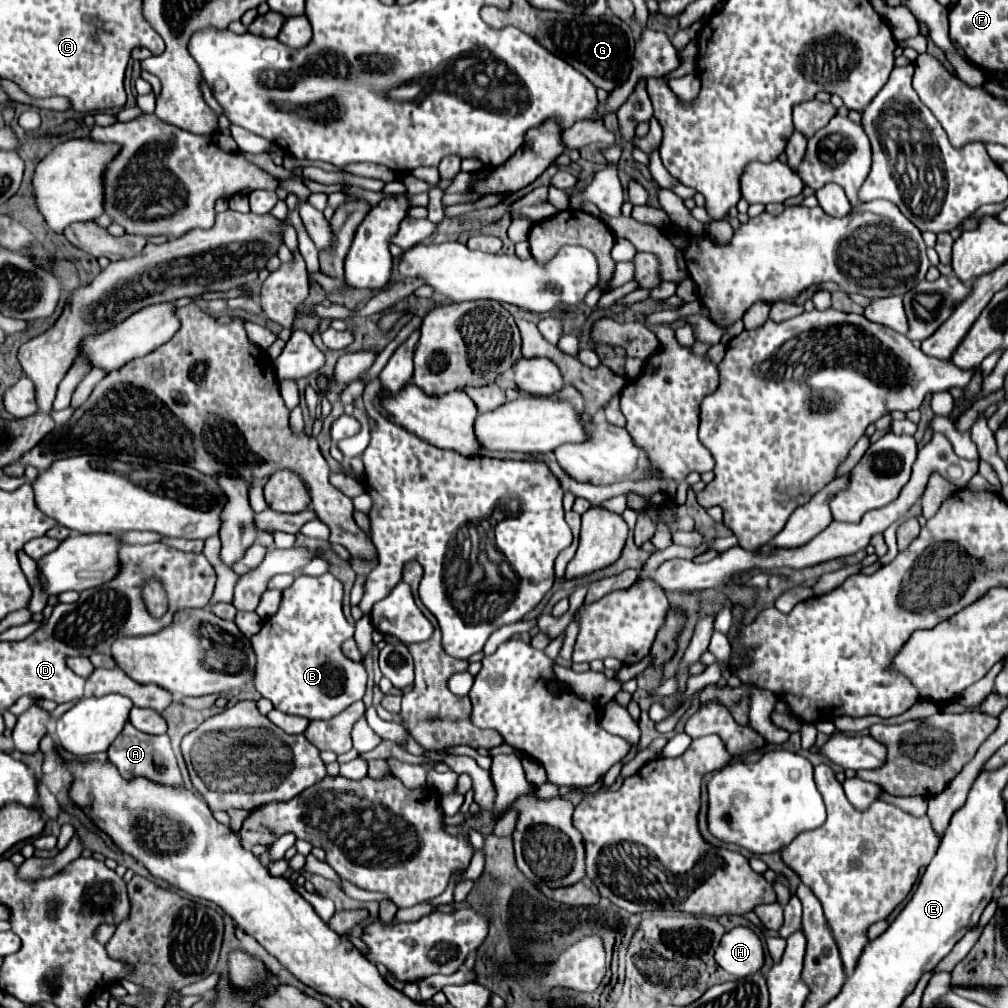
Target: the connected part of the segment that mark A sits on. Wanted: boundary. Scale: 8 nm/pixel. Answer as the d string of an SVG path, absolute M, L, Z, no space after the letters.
M126 723L126 727L120 731L118 739L114 739L114 743L108 747L108 759L118 767L120 775L124 779L132 779L132 777L148 777L152 781L160 781L166 785L182 785L182 777L180 777L180 769L170 745L170 737L168 735L146 735L142 731L138 731L136 727L132 727L130 723Z

